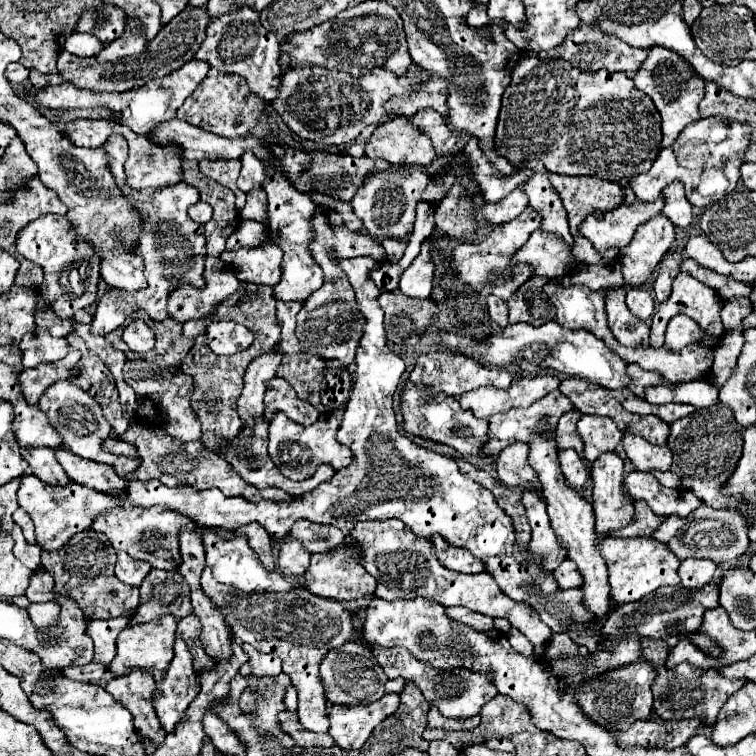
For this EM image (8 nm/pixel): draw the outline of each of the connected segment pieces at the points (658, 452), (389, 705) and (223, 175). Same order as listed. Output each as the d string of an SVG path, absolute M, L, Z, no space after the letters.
M626 434L622 440L622 446L630 462L636 466L636 470L642 470L642 472L670 470L672 452L668 446L650 444L648 440L634 434Z
M384 694L368 706L330 706L330 736L342 750L364 746L372 730L400 706L398 694Z
M218 158L218 160L202 160L200 162L200 170L208 178L216 180L218 184L230 188L236 194L236 208L238 210L246 204L246 194L240 192L238 186L236 186L236 178L240 174L240 168L242 168L240 160L222 160L222 158Z

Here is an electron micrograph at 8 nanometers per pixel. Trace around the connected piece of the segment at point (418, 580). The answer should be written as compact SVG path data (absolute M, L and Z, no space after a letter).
M400 520L358 522L350 530L350 538L352 538L352 544L358 546L360 550L364 570L376 578L378 598L392 602L396 598L424 596L444 606L464 606L472 612L486 614L492 618L506 618L534 644L534 656L544 654L544 644L552 636L550 628L538 618L538 614L528 604L518 604L512 598L508 598L488 572L458 574L454 570L446 570L438 562L432 542L426 542L426 538L418 538Z

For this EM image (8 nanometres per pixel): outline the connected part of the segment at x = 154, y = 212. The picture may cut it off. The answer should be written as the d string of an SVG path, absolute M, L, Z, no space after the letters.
M112 134L108 142L104 144L104 150L110 156L110 170L116 178L116 184L122 188L124 196L132 202L132 206L144 216L144 230L140 236L140 244L134 248L134 254L144 258L144 274L148 280L148 288L140 292L124 292L118 288L108 290L98 304L98 310L94 314L92 322L92 334L106 336L108 332L116 330L118 326L126 324L132 312L136 310L146 310L152 320L166 320L168 318L168 294L182 286L182 284L192 284L196 288L204 286L204 258L206 258L206 238L202 234L202 224L196 224L194 220L188 218L188 208L200 200L198 190L194 186L188 186L186 182L178 182L174 186L162 186L162 188L150 188L150 190L134 190L126 186L126 174L124 174L124 162L128 154L126 138L120 134Z

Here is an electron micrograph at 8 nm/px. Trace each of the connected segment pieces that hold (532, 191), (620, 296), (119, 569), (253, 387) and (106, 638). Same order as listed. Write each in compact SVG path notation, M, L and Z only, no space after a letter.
M538 160L526 162L526 166L532 168L534 174L524 184L524 192L530 198L530 206L542 214L542 230L554 232L560 238L564 238L564 242L574 244L574 238L568 228L566 210L558 198L558 192L554 190L554 186L548 180L548 176L550 176L548 170Z
M610 286L610 288L604 288L604 292L606 292L606 318L608 318L608 326L614 338L622 346L648 344L650 342L648 324L640 318L634 318L634 314L630 314L624 302L626 288Z
M118 552L118 562L114 566L114 574L120 582L124 584L132 584L132 586L140 586L142 580L146 578L146 574L150 572L150 564L142 562L142 560L134 560L130 554L126 552Z
M268 352L258 358L248 366L246 376L244 376L244 388L242 396L238 398L238 414L244 420L242 430L252 428L256 418L264 418L264 390L266 382L276 376L276 368L282 360L280 352Z
M134 610L118 616L118 618L110 618L110 620L92 620L88 624L88 634L94 640L94 662L102 662L102 664L110 664L114 660L114 652L116 652L116 638L118 634L130 624L130 614L134 614Z

